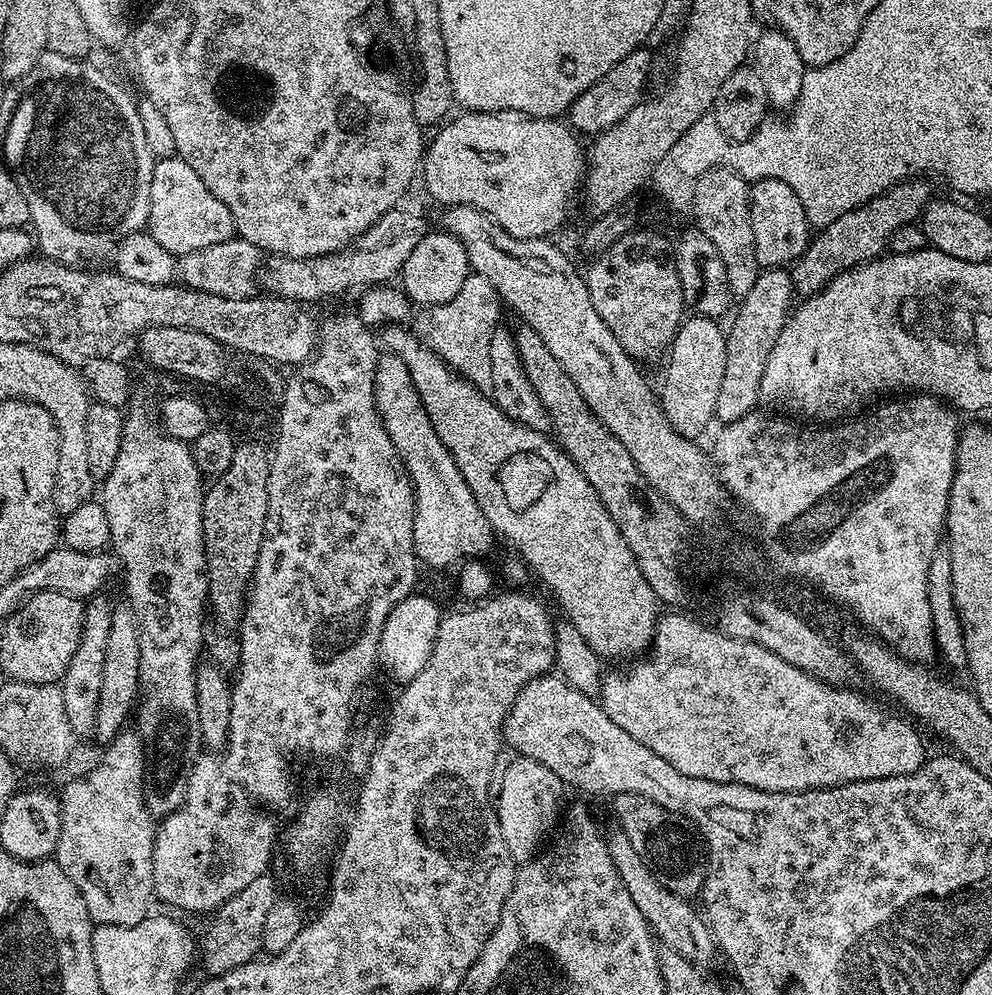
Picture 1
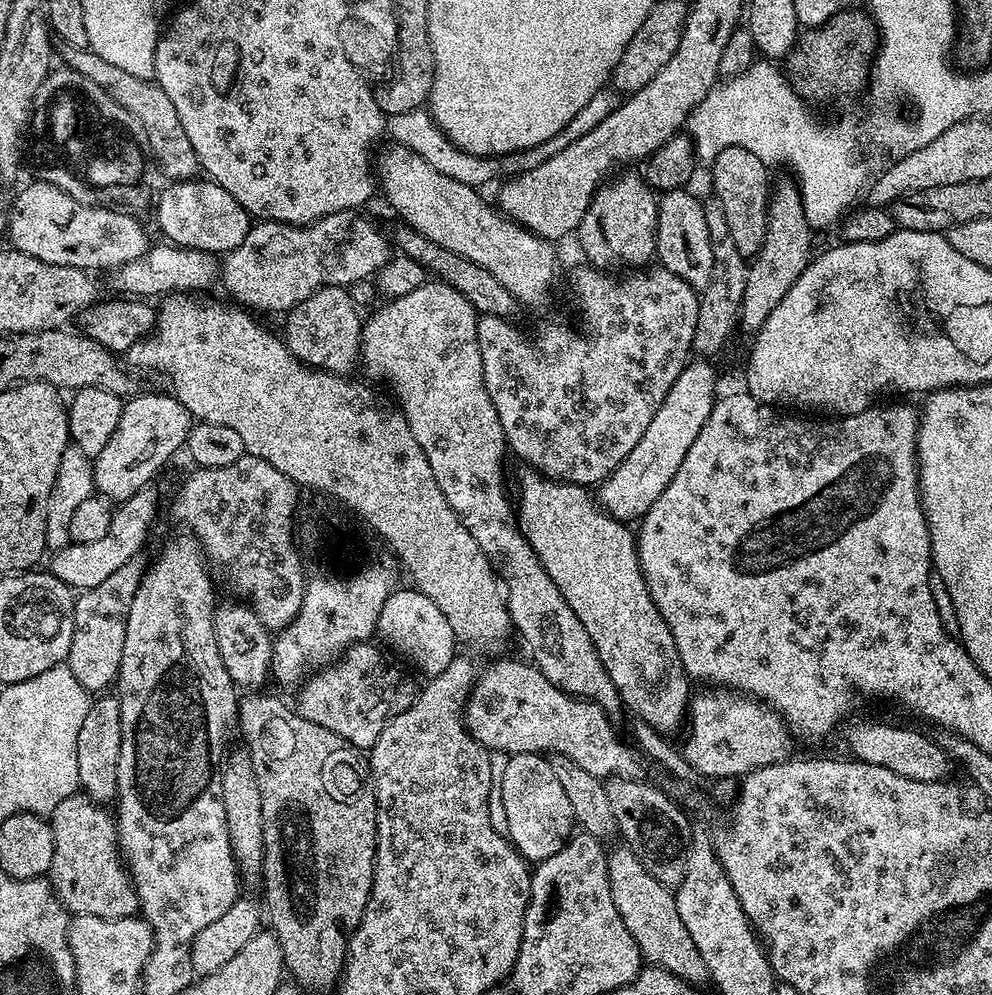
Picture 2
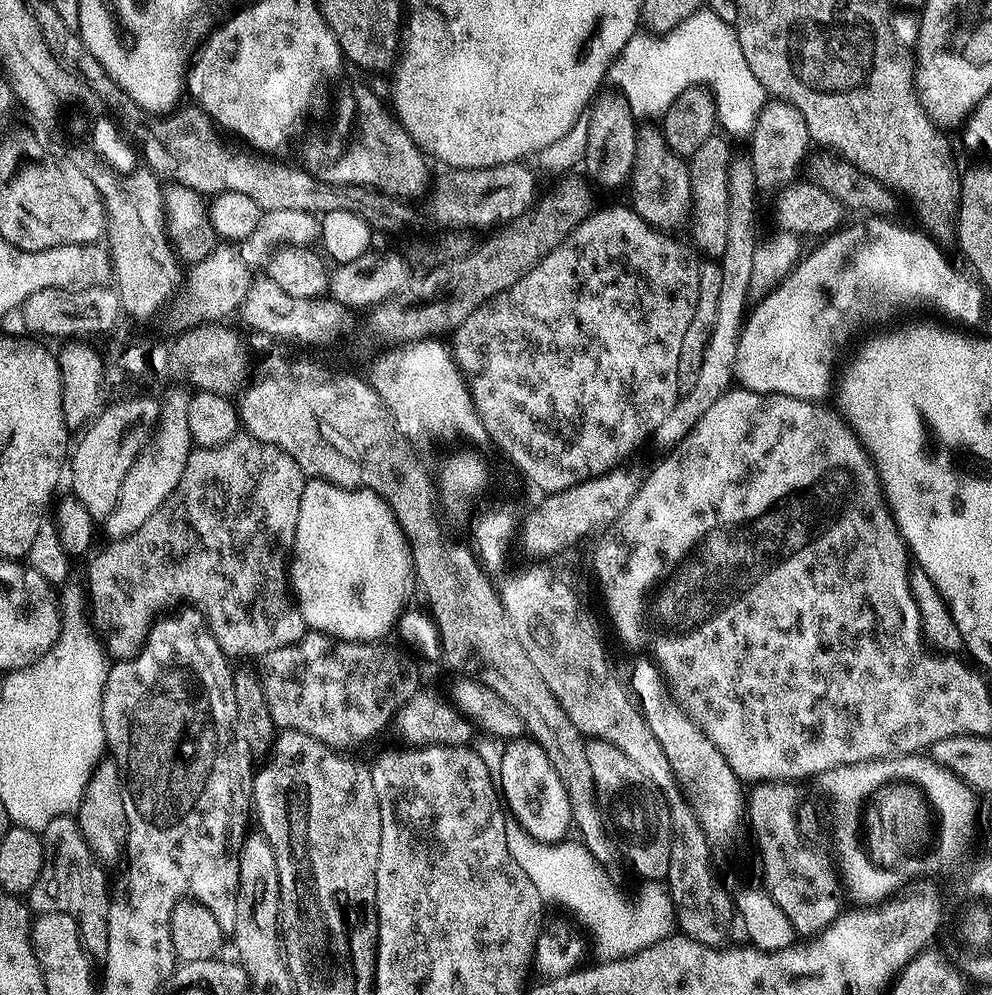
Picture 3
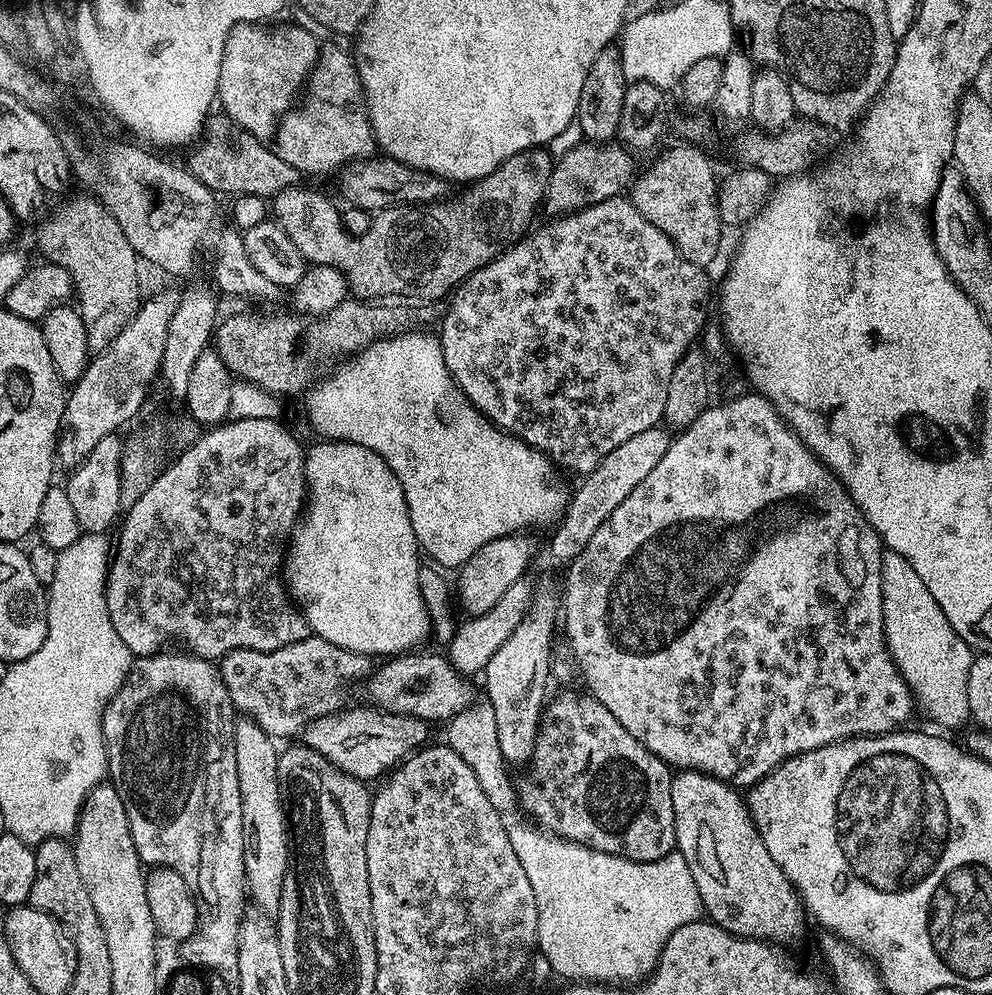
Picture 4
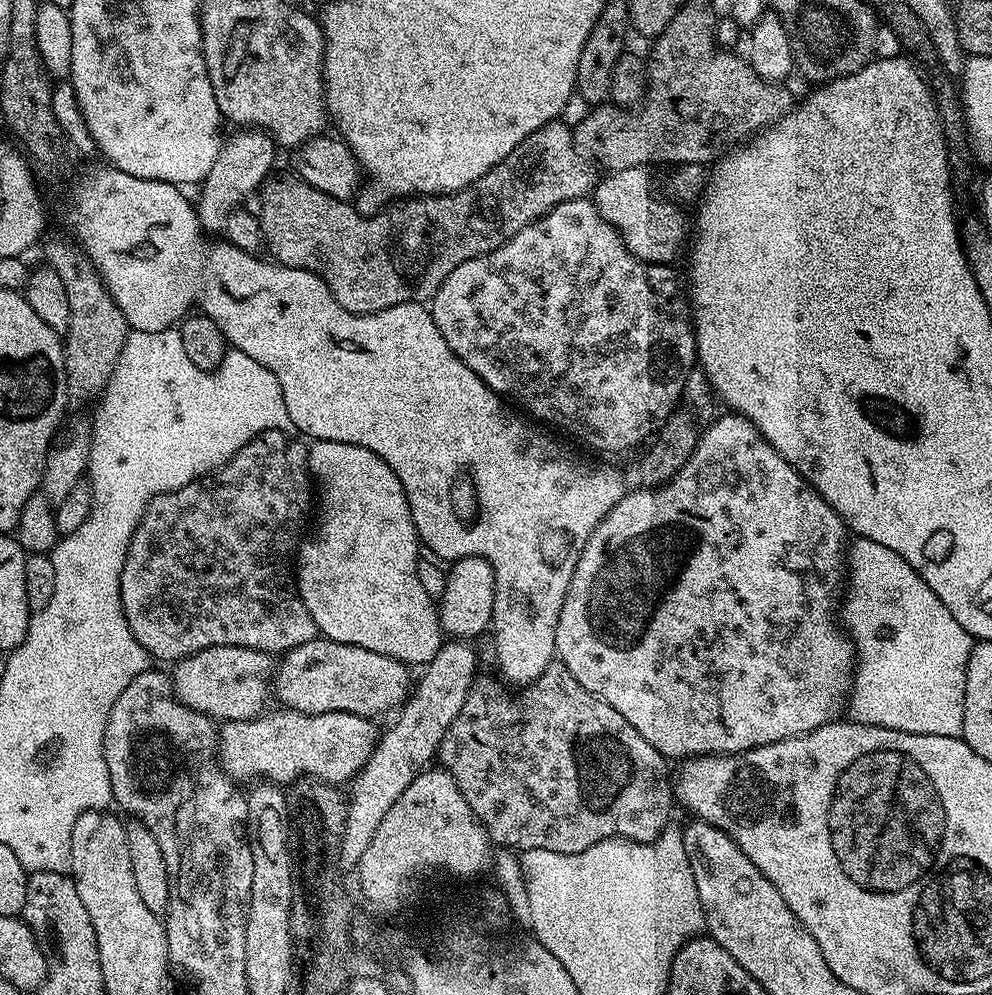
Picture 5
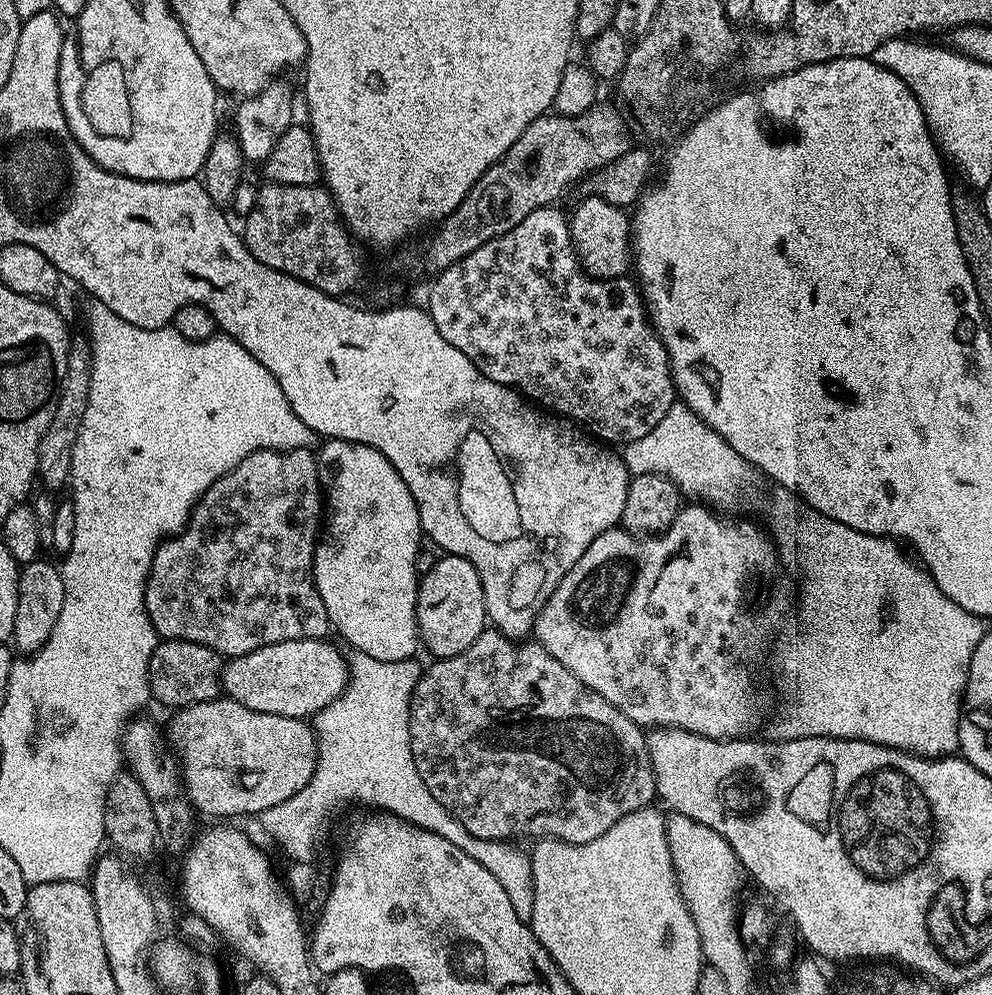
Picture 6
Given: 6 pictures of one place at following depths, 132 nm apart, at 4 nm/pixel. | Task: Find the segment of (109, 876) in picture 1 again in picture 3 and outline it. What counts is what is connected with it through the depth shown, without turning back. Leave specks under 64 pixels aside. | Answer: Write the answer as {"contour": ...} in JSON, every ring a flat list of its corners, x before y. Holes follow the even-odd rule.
{"contour":[[75,815,59,816,54,818,42,829,42,839,44,842,44,861,42,870,38,874,38,882,34,882,32,891,27,893,26,903,33,913,42,912,69,912,80,931,80,936,84,939,84,947,88,949,93,957,103,958,108,955,108,906,110,903,110,892,108,896,108,880,104,877,101,861,92,852,92,847,82,830,80,823,76,821]]}

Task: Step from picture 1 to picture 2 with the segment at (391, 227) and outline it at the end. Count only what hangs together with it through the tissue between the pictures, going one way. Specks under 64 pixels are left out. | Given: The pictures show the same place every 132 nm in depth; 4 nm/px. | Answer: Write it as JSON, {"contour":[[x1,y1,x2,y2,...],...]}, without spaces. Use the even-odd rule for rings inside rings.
{"contour":[[341,210,339,212,331,212,329,216,324,216,320,220,314,221,313,224,306,224,303,226,297,226,294,224,279,224,277,220,261,220,253,223,249,227,246,238,242,238,242,246,238,246,233,252,227,253,222,260,222,285,237,300,237,305,243,306,245,309,253,310,252,308,258,308,266,312,280,312,279,314,286,314,294,306,298,306,298,302,302,302,306,298,310,298,310,294,314,294,320,288,329,288,330,286,338,286,343,288,345,286,351,286,358,283,360,280,367,280,375,277,377,272,385,263,390,259,390,253,388,253,388,244,390,248,390,240,380,233,380,228,372,220,367,220,366,217,360,216,359,211,356,210]]}

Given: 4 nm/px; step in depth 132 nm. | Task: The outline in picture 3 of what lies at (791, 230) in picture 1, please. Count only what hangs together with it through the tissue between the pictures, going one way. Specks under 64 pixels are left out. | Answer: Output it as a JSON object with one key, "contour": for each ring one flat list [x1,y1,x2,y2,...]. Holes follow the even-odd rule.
{"contour":[[713,134,706,138,705,144,690,157,688,164,692,183,690,229,692,228,692,236,696,239,697,246,704,248,703,255,708,258,719,258,726,250,726,238,730,227,728,178,734,153,728,149,727,142,729,143,723,135]]}

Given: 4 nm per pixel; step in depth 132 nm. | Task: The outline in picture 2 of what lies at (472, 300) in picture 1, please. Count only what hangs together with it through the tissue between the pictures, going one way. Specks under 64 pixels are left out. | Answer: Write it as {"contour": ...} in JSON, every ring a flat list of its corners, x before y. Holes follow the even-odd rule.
{"contour":[[435,278,411,290,408,294,389,299,372,317,363,321,360,330,360,359,374,379,384,379,392,387,394,395,400,399,398,405,408,428,414,434,418,446,422,446,422,454,426,454,426,462,430,462,430,470,434,470,434,482,438,482,438,490,450,502,454,514,474,534,474,542,478,542,481,550,487,554,493,565,498,566,506,589,508,613,512,619,512,627,524,639,528,647,531,663,540,669,554,686,558,686,569,696,578,696,599,704,608,714,621,711,620,695,610,682,608,671,596,653,596,647,590,642,590,634,582,622,578,622,578,614,570,610,566,598,554,586,554,582,546,574,540,559,534,554,528,539,520,532,516,519,513,501,504,493,504,456,506,445,502,434,502,422,498,422,498,412,494,410,494,402,490,402,490,394,486,394,486,382,482,374,482,354,478,350,478,334,476,322,478,313,454,286,443,284]]}

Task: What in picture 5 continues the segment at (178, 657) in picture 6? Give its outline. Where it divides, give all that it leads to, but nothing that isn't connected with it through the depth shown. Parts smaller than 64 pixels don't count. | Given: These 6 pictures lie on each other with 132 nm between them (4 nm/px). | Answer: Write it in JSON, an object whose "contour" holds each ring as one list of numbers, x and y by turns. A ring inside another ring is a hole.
{"contour":[[210,646,200,648,199,651,193,655,185,656,183,659,177,661,173,668,175,668,175,670,170,674,172,688,175,690,176,697,180,702,182,702,183,705,190,706,191,709,198,710,204,715,209,715,217,721,230,722,252,720,254,717,261,715,265,711,264,706,268,700,268,694,270,692,271,695,272,692,272,683,276,672,276,662,271,653,263,652,256,648,238,646]]}

